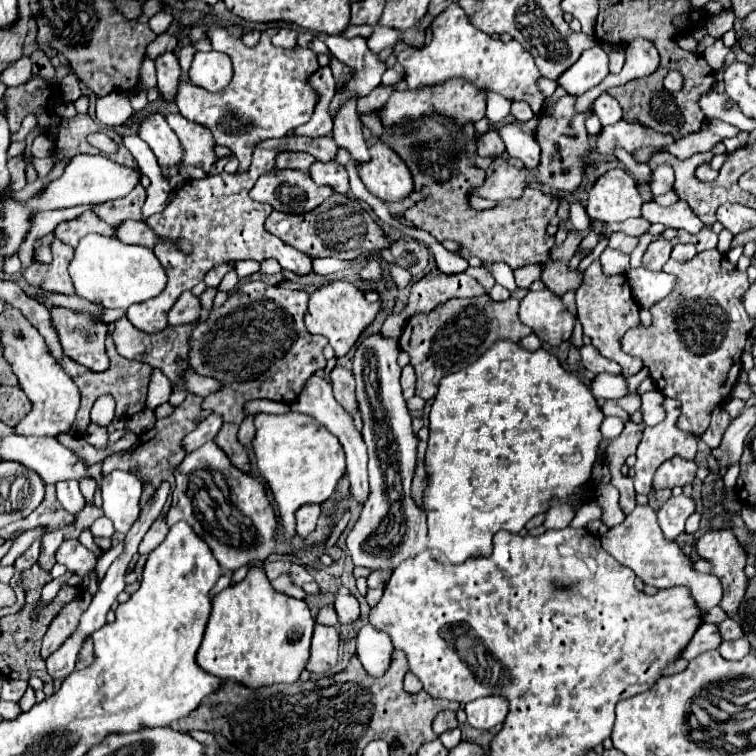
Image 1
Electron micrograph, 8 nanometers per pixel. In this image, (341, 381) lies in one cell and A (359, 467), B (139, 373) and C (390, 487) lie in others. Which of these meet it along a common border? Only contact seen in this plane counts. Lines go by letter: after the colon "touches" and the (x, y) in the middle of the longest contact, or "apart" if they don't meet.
A: touches (343, 408)
B: apart
C: touches (356, 399)

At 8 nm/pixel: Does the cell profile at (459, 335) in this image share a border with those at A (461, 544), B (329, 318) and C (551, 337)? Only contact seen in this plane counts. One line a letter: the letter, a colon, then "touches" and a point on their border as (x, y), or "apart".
A: touches (473, 362)
B: apart
C: touches (521, 320)

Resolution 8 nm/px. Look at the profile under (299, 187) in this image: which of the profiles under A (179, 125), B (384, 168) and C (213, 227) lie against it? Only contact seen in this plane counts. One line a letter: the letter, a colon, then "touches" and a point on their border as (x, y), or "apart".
A: apart
B: apart
C: touches (253, 186)

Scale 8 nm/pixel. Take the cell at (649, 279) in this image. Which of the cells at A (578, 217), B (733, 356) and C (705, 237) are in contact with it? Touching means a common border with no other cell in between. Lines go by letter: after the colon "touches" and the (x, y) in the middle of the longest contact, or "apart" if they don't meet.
A: apart
B: touches (671, 288)
C: apart

